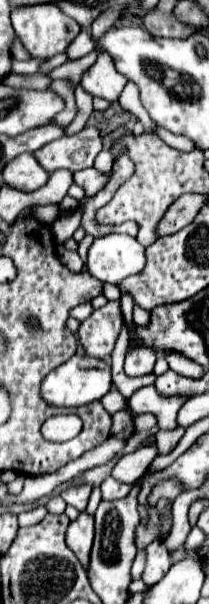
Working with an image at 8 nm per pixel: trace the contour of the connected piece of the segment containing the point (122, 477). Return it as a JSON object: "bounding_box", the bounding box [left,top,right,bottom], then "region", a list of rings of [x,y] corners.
{"bounding_box":[113,445,159,483],"region":[[[153,445],[153,447],[141,447],[141,449],[137,449],[137,451],[133,451],[133,453],[127,453],[127,455],[123,455],[119,461],[117,461],[117,465],[113,467],[113,477],[117,479],[117,481],[121,481],[121,483],[135,483],[143,473],[145,473],[145,469],[147,469],[147,465],[157,457],[159,453],[157,453],[157,447]]]}

